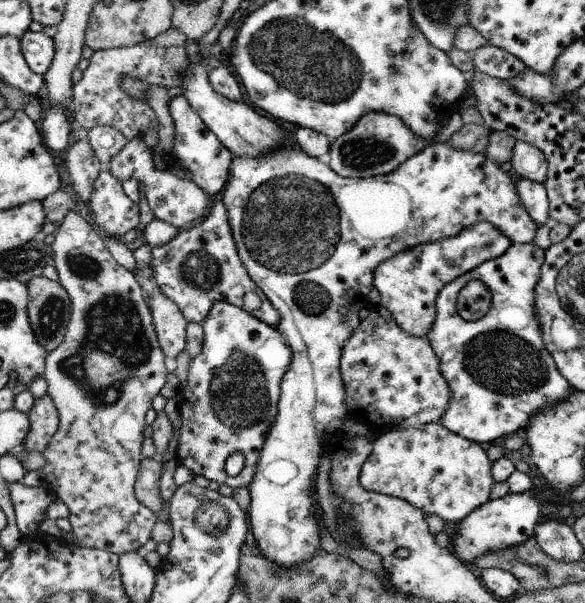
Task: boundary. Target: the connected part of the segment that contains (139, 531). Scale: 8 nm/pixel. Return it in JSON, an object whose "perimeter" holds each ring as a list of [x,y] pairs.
{"perimeter":[[[70,211],[64,217],[64,221],[57,227],[55,240],[51,243],[51,246],[59,282],[68,292],[70,303],[72,303],[72,313],[64,341],[54,351],[51,351],[47,358],[47,367],[43,375],[46,383],[48,383],[47,394],[52,401],[55,401],[56,409],[59,410],[59,431],[56,432],[51,444],[48,445],[48,449],[42,452],[44,459],[46,459],[46,465],[43,467],[43,471],[46,473],[44,485],[46,485],[45,488],[47,490],[50,489],[50,491],[56,493],[54,499],[57,498],[63,501],[68,507],[70,512],[68,519],[75,536],[74,545],[102,549],[102,551],[109,551],[116,555],[134,553],[134,551],[140,552],[144,549],[148,540],[151,539],[152,528],[158,520],[154,512],[149,511],[145,505],[142,505],[136,499],[135,483],[141,461],[144,458],[142,455],[142,443],[145,439],[143,431],[144,425],[146,425],[144,416],[148,413],[148,409],[152,408],[152,399],[160,393],[169,374],[164,366],[165,355],[158,341],[152,314],[150,313],[150,306],[145,300],[142,288],[136,281],[136,276],[114,260],[114,257],[104,244],[103,237],[94,231],[93,223],[86,221],[78,212]]]}

